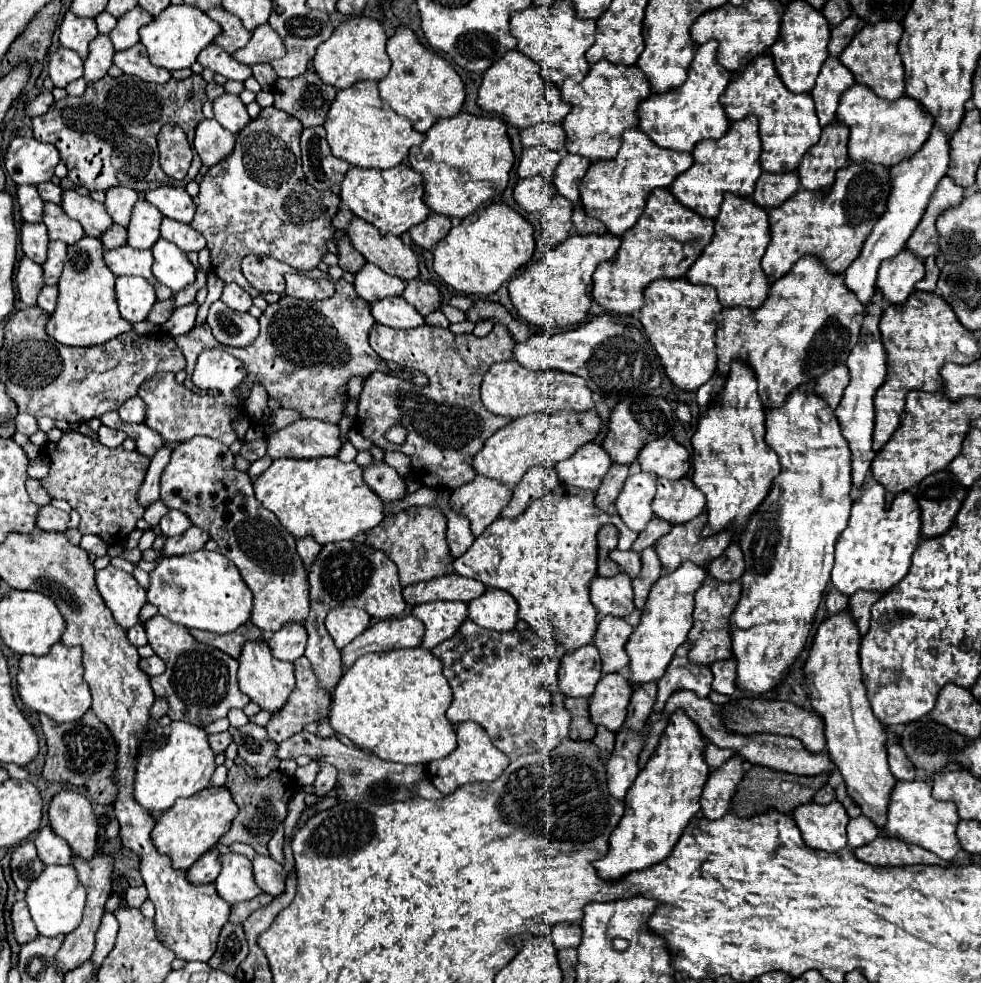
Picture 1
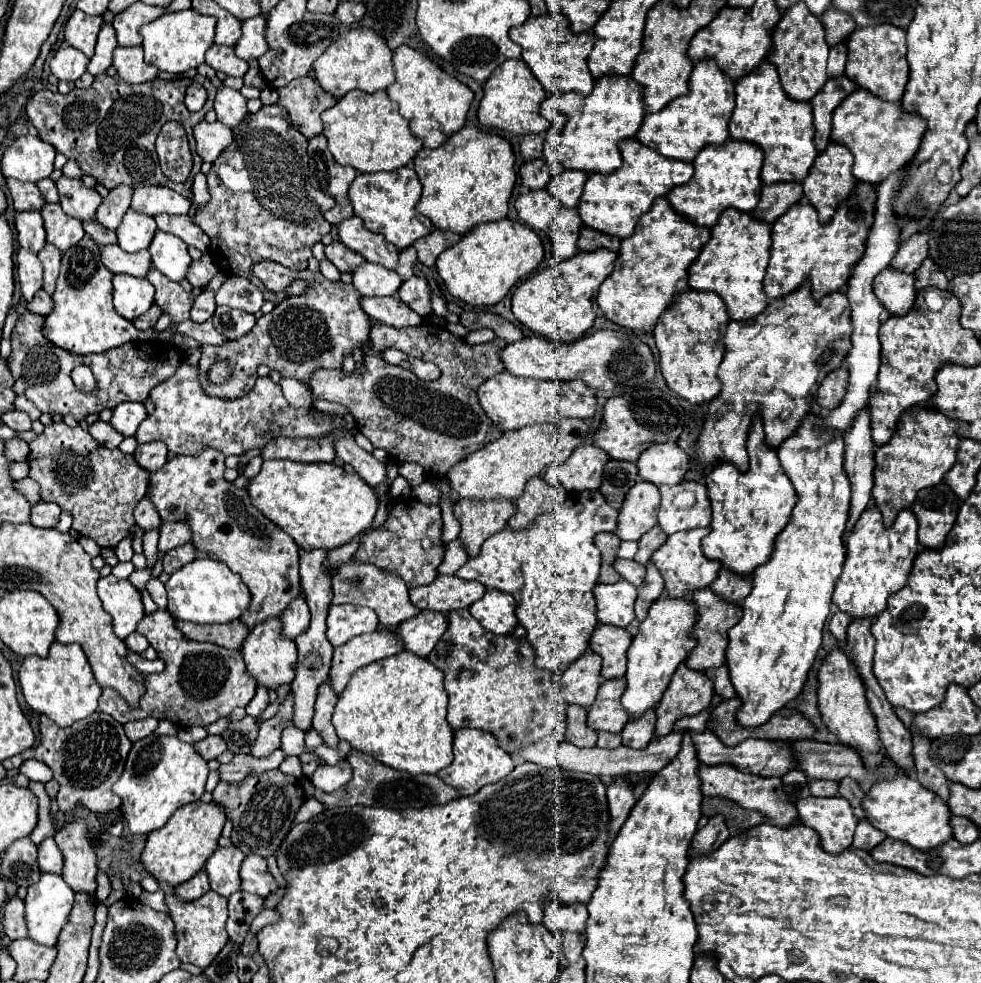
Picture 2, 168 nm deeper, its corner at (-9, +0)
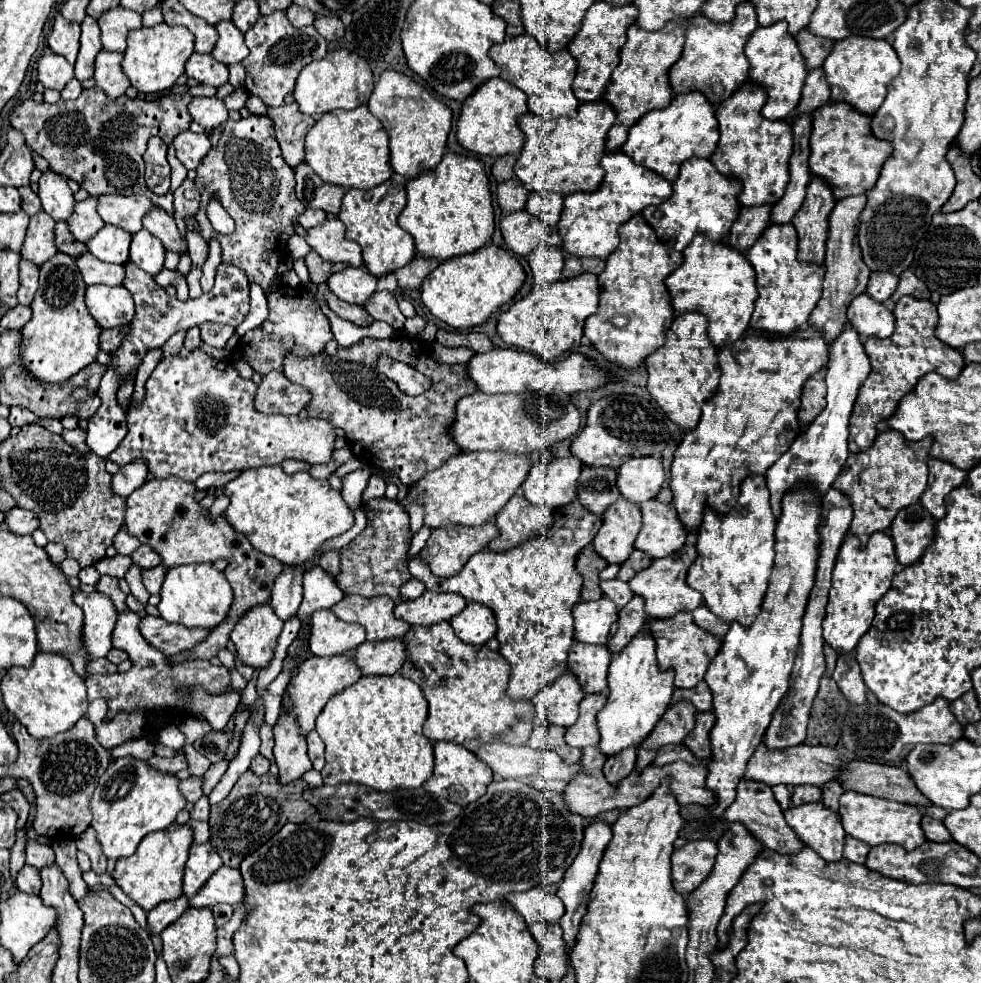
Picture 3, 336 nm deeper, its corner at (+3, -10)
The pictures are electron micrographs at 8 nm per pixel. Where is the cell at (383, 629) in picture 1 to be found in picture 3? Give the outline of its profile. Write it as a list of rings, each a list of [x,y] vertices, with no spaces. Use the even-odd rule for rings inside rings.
[[[332,655],[332,657],[308,657],[300,669],[296,671],[294,679],[288,683],[284,695],[282,695],[282,713],[294,715],[300,735],[306,737],[314,729],[314,721],[328,703],[330,697],[334,697],[338,691],[354,685],[360,679],[360,669],[352,665],[352,659],[346,655]]]

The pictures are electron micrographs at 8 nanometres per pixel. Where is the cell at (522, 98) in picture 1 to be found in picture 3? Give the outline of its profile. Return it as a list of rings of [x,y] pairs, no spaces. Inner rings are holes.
[[[502,77],[488,79],[476,93],[472,93],[464,105],[462,113],[458,119],[458,133],[456,139],[458,143],[474,153],[474,155],[490,155],[490,157],[500,157],[500,155],[516,155],[522,145],[524,145],[524,133],[518,129],[518,117],[528,113],[526,97],[520,89],[504,81]]]

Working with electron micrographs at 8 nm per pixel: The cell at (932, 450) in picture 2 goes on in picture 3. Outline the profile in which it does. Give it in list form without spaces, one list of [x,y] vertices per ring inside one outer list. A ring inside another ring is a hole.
[[[888,429],[878,433],[872,447],[864,453],[848,455],[846,465],[832,487],[844,491],[844,495],[848,497],[854,511],[850,533],[856,535],[862,545],[868,543],[872,533],[888,529],[892,517],[896,517],[902,507],[908,507],[920,499],[920,493],[924,493],[928,479],[927,462],[930,459],[928,453],[932,441],[932,437],[928,436],[921,441],[908,443],[898,431]]]

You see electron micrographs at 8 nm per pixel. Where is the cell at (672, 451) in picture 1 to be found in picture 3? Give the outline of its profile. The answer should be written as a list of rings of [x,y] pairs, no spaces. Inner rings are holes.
[[[638,457],[624,461],[618,469],[616,487],[632,503],[644,503],[654,499],[664,481],[662,461],[656,457]]]

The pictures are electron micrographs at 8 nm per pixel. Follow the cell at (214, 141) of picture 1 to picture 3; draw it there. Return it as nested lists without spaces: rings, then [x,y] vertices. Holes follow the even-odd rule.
[[[184,131],[174,139],[174,149],[176,149],[176,157],[186,169],[196,169],[202,157],[210,149],[210,139],[206,133]]]

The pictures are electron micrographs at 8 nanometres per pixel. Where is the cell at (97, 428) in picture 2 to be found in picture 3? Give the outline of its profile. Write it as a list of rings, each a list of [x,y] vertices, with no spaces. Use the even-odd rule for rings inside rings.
[[[76,427],[76,429],[72,429],[72,431],[62,431],[62,439],[68,443],[68,445],[72,445],[74,449],[78,449],[78,451],[90,451],[88,449],[88,445],[86,445],[86,431],[82,431],[80,427]]]

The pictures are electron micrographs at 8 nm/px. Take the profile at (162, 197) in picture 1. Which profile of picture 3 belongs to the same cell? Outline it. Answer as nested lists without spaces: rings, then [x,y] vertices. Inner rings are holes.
[[[100,195],[98,197],[98,213],[104,223],[126,229],[128,233],[140,231],[140,221],[146,211],[152,209],[154,203],[144,195]]]

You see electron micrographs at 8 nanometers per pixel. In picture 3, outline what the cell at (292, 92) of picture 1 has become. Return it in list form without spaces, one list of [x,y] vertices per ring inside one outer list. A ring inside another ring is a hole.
[[[296,103],[268,109],[268,117],[274,121],[276,141],[280,143],[284,161],[296,169],[304,159],[304,137],[314,125],[312,117],[298,111]]]

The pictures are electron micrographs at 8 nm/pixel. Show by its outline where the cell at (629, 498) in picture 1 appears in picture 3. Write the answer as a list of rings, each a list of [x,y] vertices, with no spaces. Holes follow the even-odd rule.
[[[620,497],[602,515],[602,527],[592,541],[592,549],[606,561],[622,565],[634,551],[634,539],[640,531],[640,507]]]

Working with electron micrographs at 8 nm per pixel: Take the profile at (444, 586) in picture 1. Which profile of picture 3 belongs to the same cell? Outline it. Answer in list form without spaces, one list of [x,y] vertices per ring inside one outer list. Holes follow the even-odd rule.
[[[424,591],[420,599],[402,601],[396,605],[394,615],[410,625],[436,625],[440,621],[450,621],[466,607],[464,597],[452,593]]]

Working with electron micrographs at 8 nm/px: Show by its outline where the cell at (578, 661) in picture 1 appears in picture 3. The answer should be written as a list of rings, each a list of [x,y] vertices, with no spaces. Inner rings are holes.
[[[572,673],[558,677],[552,685],[544,687],[534,699],[536,715],[542,723],[570,727],[578,719],[578,703],[584,693]]]

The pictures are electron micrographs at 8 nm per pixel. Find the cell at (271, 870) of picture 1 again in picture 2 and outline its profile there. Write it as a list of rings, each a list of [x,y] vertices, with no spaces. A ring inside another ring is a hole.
[[[248,855],[240,867],[240,879],[242,879],[242,891],[268,897],[270,893],[278,891],[278,883],[268,871],[266,859],[260,855]]]

